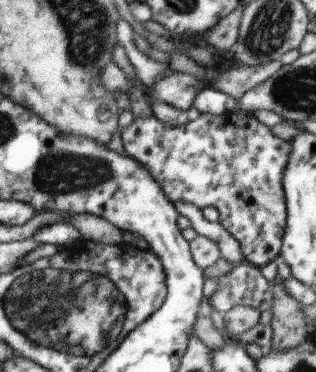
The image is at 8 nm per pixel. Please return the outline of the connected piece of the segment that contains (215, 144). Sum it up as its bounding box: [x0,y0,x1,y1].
[121,109,292,267]

